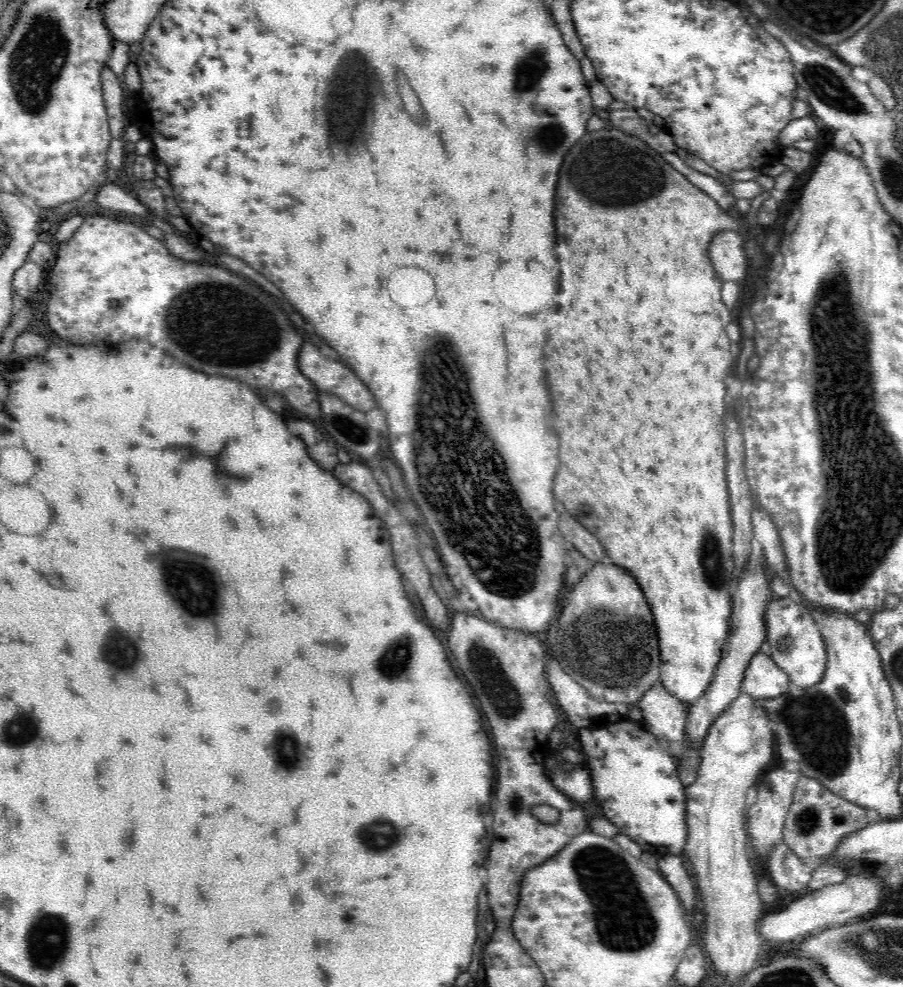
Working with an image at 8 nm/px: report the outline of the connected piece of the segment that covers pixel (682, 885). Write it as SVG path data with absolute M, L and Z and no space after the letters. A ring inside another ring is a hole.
M664 855L658 858L659 872L671 884L680 898L684 910L692 915L692 908L696 904L695 888L697 885L689 877L684 868L684 861L680 855Z

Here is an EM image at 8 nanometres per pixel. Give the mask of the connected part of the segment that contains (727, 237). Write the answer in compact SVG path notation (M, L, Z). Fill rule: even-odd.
M734 230L718 231L708 246L714 270L723 281L740 284L746 276L748 262L744 256L744 238Z

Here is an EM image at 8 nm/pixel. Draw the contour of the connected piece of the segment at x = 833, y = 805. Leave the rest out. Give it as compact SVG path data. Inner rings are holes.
M800 776L784 823L784 843L804 863L809 859L824 862L844 840L852 837L866 824L879 819L864 807L848 802L844 797L830 791L819 780Z

